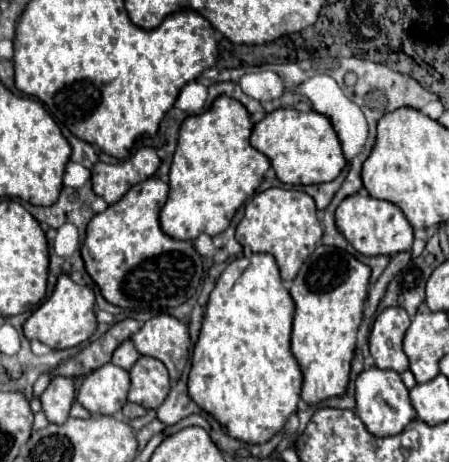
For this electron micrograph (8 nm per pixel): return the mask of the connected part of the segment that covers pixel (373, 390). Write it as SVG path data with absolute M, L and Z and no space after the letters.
M365 369L357 381L355 381L355 389L357 389L357 415L361 417L361 421L365 423L367 431L375 437L389 437L389 435L397 435L405 429L405 425L409 421L413 421L417 417L411 401L409 401L409 389L403 385L401 375L397 371L391 369Z

